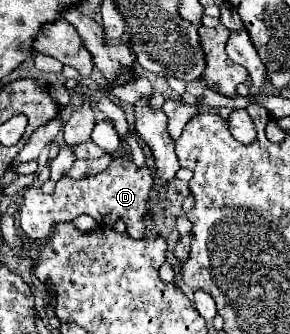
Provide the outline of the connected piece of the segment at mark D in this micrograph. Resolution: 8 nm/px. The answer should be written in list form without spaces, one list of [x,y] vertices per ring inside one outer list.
[[[126,156],[112,160],[112,164],[94,176],[86,176],[82,180],[72,180],[68,176],[60,178],[52,194],[44,194],[40,188],[28,188],[24,192],[24,202],[20,208],[20,228],[24,234],[32,240],[36,238],[48,238],[50,226],[54,222],[72,222],[74,218],[88,214],[98,224],[110,226],[116,220],[124,220],[128,234],[132,238],[142,238],[144,232],[144,214],[146,214],[146,202],[148,192],[154,186],[154,176],[148,168],[138,168],[134,162]]]

